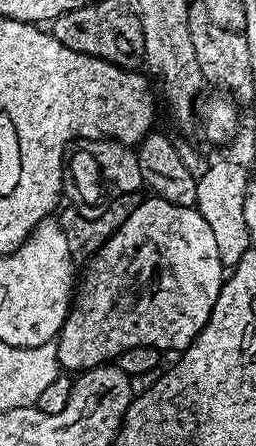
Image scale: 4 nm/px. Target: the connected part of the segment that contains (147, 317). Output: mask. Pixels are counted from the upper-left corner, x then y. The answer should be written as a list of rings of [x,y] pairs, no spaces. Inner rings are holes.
[[[153,196],[147,197],[147,199],[147,202],[146,199],[139,201],[138,207],[127,213],[126,219],[122,222],[122,227],[98,249],[93,258],[89,259],[88,265],[85,267],[85,269],[87,268],[86,275],[83,278],[81,275],[80,285],[77,287],[76,297],[73,299],[70,313],[67,314],[66,322],[62,325],[62,331],[58,333],[56,339],[58,365],[63,371],[81,372],[91,370],[93,366],[109,363],[113,356],[137,346],[151,346],[159,352],[165,352],[165,350],[181,352],[193,342],[194,337],[204,328],[204,324],[208,324],[210,313],[216,304],[216,296],[222,290],[224,281],[224,267],[221,264],[220,256],[217,254],[216,244],[213,242],[212,228],[205,223],[204,216],[198,214],[197,209],[189,206],[177,206]]]

